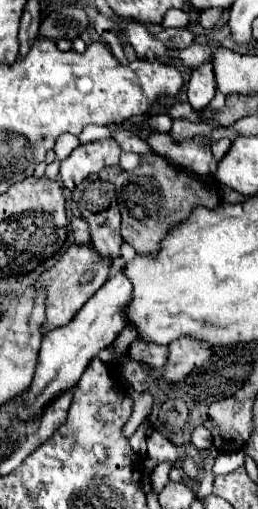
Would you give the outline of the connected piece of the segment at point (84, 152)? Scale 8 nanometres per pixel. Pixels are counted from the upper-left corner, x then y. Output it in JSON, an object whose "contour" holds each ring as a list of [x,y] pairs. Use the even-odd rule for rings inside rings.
{"contour":[[[115,139],[93,141],[87,145],[79,145],[65,161],[61,161],[61,183],[65,189],[75,189],[81,181],[85,181],[91,173],[99,173],[105,165],[119,165],[121,147]]]}

